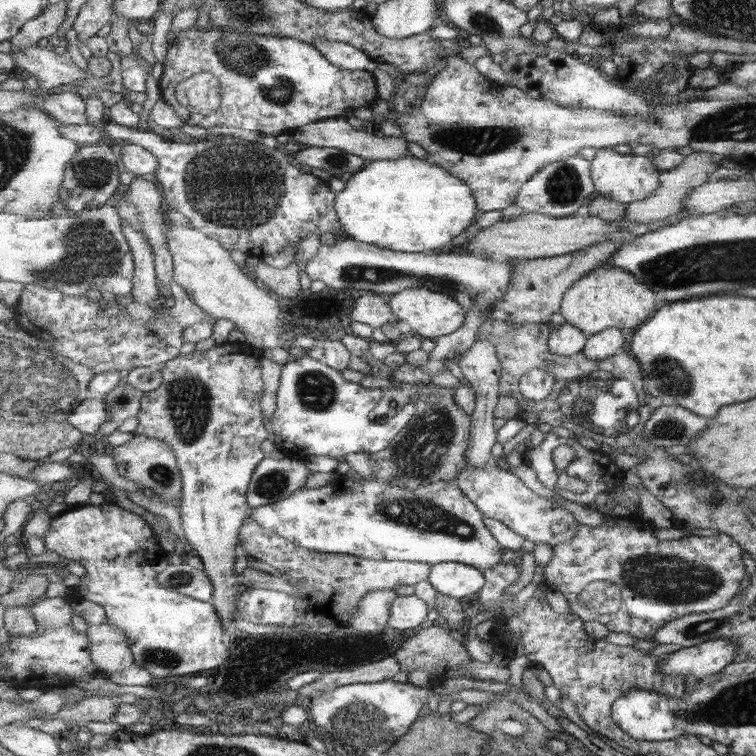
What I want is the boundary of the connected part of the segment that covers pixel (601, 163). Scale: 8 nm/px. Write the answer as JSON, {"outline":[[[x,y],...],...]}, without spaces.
{"outline":[[[599,149],[592,160],[592,179],[597,195],[627,204],[645,200],[660,187],[660,170],[646,155],[619,154],[612,149]]]}

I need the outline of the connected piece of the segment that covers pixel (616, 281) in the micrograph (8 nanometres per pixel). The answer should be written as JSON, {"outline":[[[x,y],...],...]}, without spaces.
{"outline":[[[601,266],[583,276],[566,294],[562,302],[561,315],[565,322],[583,331],[587,338],[609,328],[637,328],[648,323],[654,316],[657,294],[637,276],[623,268]]]}

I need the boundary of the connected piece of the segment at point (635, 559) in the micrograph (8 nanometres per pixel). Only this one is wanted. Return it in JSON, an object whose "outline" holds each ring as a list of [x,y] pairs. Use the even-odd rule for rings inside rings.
{"outline":[[[608,516],[605,524],[593,528],[580,524],[575,538],[563,544],[553,546],[552,561],[543,570],[544,583],[549,588],[561,592],[568,601],[569,609],[584,621],[598,621],[609,631],[629,633],[640,640],[654,640],[654,636],[668,622],[683,618],[687,614],[701,614],[715,612],[725,608],[735,594],[741,590],[743,580],[747,578],[745,562],[743,562],[744,548],[731,536],[720,533],[718,536],[692,536],[677,540],[657,540],[651,530],[641,530],[631,526],[631,519]],[[593,581],[607,581],[618,584],[622,588],[623,604],[619,612],[601,614],[590,608],[578,605],[578,596],[584,588]]]}

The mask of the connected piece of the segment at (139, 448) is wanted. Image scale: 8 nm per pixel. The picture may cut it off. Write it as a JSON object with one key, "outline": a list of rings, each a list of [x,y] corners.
{"outline":[[[133,433],[133,438],[122,445],[113,448],[112,455],[116,460],[117,468],[127,480],[141,484],[144,488],[154,490],[168,502],[182,503],[184,494],[184,480],[173,447],[163,439],[150,437],[144,434]]]}

